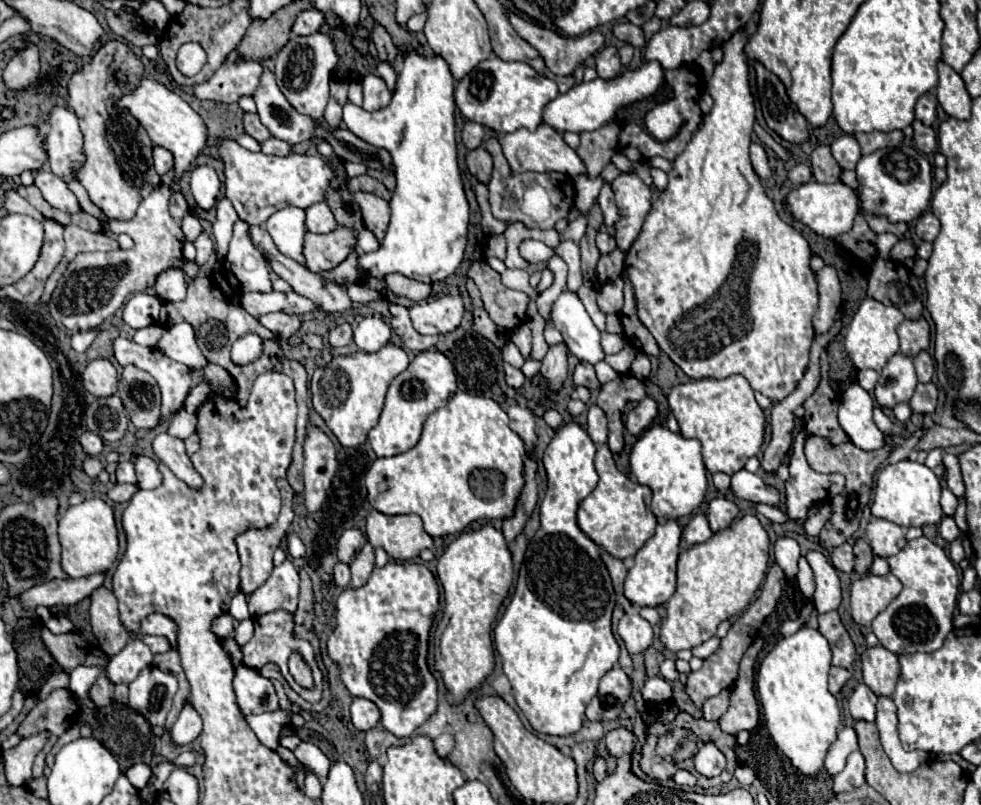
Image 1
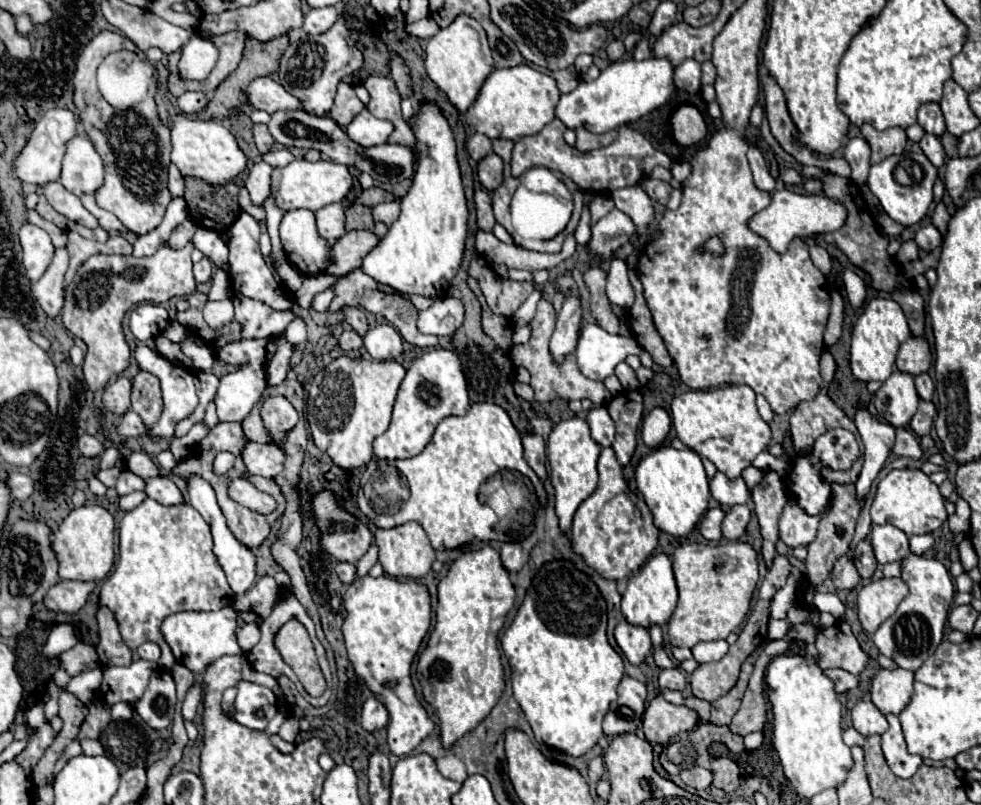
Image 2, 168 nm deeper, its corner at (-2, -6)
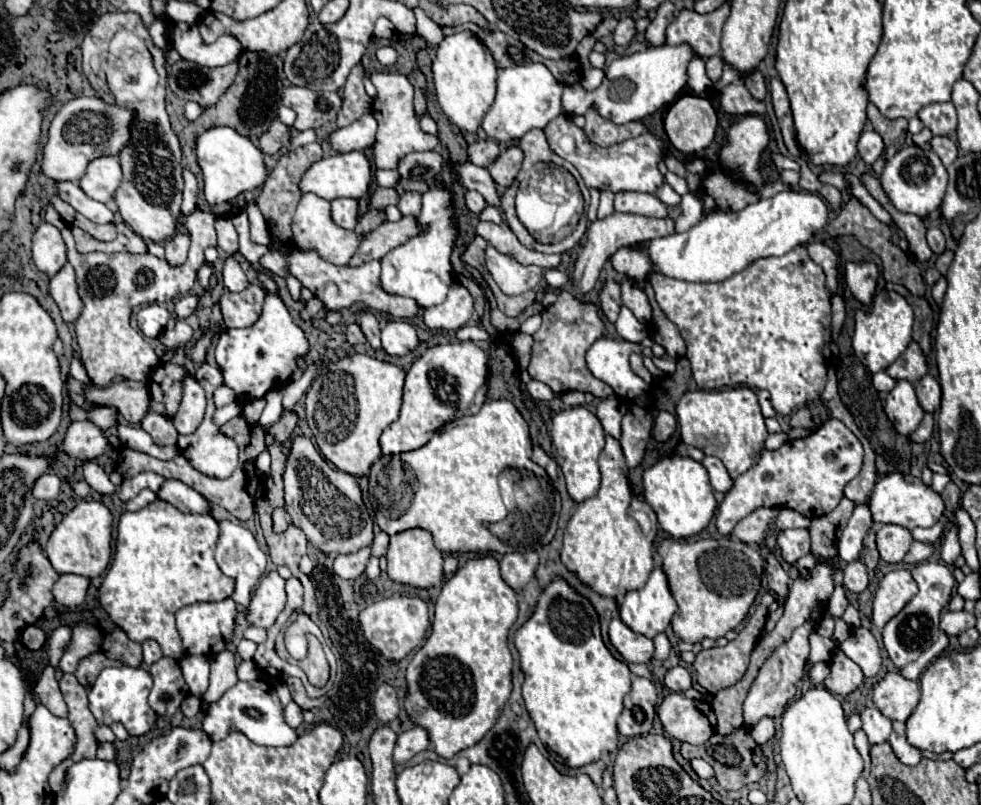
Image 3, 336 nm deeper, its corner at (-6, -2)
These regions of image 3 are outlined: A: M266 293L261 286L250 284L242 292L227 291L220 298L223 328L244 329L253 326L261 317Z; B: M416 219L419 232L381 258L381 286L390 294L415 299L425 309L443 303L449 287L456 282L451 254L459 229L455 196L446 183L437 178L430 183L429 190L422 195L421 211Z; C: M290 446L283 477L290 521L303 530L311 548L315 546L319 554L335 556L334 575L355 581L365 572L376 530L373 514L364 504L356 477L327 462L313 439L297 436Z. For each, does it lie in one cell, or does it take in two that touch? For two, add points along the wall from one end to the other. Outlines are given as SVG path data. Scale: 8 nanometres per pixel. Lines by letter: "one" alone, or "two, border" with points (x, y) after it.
A: one
B: one
C: two, border (369, 547), (365, 546), (356, 551), (335, 556)

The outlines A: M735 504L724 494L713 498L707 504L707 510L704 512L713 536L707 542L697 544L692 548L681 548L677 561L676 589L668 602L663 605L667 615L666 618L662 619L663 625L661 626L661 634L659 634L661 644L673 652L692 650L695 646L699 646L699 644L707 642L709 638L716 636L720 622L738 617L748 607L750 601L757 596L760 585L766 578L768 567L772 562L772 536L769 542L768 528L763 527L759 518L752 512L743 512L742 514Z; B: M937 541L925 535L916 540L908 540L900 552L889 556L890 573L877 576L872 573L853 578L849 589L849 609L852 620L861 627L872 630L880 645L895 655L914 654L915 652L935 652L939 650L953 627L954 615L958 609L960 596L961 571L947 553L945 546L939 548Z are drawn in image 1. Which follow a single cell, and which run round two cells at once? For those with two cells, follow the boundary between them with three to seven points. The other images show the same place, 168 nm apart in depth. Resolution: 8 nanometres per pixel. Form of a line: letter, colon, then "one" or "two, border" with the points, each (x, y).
A: two, border (741, 515), (730, 524), (713, 533)
B: two, border (889, 573), (900, 582), (902, 587), (898, 594), (872, 620), (870, 628)

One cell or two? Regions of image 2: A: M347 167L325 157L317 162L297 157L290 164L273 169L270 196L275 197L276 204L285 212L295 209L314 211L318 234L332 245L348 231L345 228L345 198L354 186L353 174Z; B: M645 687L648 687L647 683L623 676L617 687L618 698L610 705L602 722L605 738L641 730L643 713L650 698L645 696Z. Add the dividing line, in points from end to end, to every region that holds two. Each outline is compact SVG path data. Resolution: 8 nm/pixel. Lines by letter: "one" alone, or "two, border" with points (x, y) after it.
A: two, border (344, 202), (329, 203), (314, 211)
B: one

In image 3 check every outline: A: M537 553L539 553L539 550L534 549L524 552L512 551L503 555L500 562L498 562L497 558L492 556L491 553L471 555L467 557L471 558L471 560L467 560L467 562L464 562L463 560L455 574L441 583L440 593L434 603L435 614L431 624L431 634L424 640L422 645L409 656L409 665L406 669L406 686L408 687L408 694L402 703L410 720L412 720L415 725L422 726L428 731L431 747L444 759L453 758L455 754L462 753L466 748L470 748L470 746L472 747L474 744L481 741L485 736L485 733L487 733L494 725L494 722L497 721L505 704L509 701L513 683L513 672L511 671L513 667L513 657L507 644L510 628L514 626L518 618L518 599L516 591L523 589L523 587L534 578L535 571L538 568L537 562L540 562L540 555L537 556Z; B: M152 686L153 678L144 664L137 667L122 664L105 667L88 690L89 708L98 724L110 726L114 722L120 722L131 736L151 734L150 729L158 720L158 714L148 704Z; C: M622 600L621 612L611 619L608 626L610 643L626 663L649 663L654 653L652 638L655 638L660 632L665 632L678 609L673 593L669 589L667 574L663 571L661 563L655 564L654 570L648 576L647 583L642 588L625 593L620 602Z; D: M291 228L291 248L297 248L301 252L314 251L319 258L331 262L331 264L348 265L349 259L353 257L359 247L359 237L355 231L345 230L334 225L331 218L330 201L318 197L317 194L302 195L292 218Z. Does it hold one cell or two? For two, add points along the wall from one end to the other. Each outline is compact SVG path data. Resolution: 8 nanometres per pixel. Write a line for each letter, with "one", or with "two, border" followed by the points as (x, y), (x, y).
A: two, border (500, 562), (500, 576), (515, 591)
B: one
C: two, border (618, 614), (626, 625), (651, 639)
D: one

